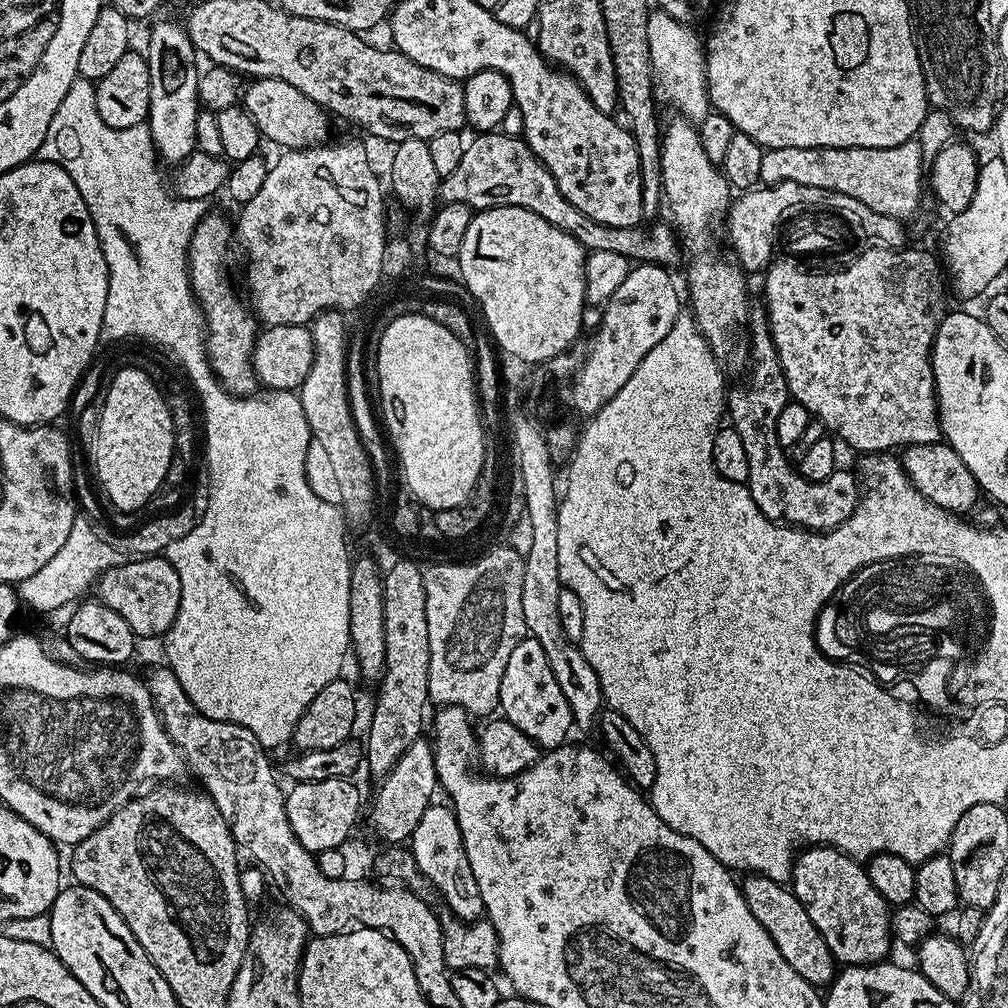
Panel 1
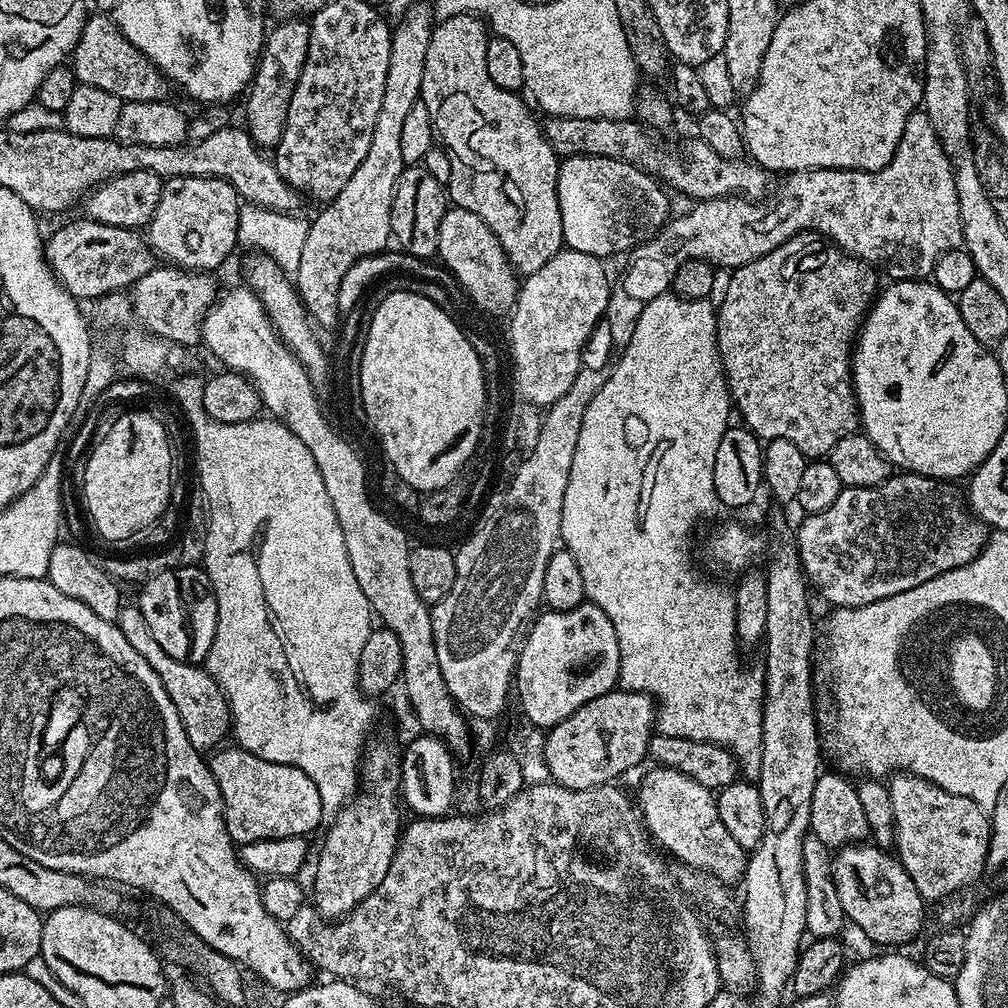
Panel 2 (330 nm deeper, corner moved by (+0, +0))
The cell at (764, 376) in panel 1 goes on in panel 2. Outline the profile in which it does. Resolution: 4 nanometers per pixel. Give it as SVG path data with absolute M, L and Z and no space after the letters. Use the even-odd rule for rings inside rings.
M904 470L878 486L844 487L826 510L807 513L804 521L795 525L794 539L805 581L815 591L817 588L821 598L829 600L833 609L847 610L914 590L922 582L936 580L938 574L966 566L988 543L990 529L968 507L965 493L955 486L952 482L941 483L931 476Z

